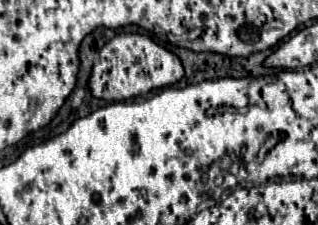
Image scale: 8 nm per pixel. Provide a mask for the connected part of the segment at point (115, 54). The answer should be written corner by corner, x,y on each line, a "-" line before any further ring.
119,33
101,49
101,61
93,67
93,73
89,77
89,89
99,99
121,101
147,95
153,89
169,87
171,83
181,81
183,75
185,69
181,65
181,59
173,51
155,43
149,35

